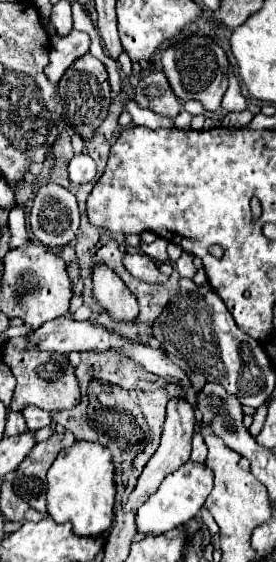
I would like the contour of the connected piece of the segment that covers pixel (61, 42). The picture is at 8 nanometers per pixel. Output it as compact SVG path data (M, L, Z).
M71 31L67 37L53 37L51 39L53 45L49 47L49 67L45 71L45 75L49 77L49 81L53 85L57 85L57 81L61 79L61 75L65 73L65 69L79 57L83 57L89 51L91 39L87 33L83 31Z

